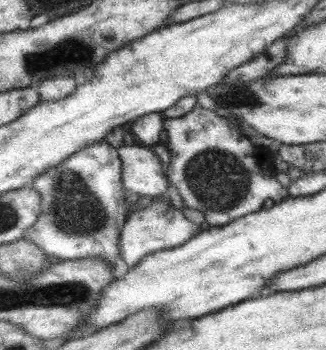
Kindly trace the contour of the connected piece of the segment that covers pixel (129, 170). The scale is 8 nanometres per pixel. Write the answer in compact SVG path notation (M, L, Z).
M123 145L120 154L124 161L124 183L129 192L143 197L169 195L172 184L158 152L139 145Z

